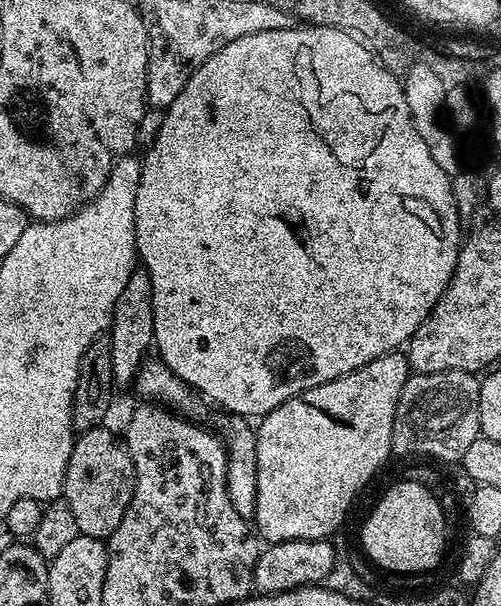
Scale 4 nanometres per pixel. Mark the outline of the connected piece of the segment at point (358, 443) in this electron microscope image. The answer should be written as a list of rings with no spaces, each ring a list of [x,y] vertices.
[[[399,351],[386,353],[349,375],[281,403],[261,418],[255,429],[257,507],[253,525],[264,542],[321,541],[332,536],[330,533],[346,519],[355,496],[386,463],[387,456],[392,456],[393,415],[408,376],[406,356]]]

